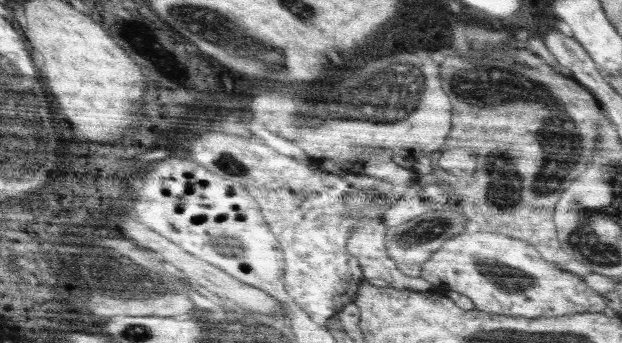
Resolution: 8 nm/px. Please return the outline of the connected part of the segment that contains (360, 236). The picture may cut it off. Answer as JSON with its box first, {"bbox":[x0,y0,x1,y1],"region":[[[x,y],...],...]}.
{"bbox":[346,216,434,291],"region":[[[382,216],[370,218],[370,220],[362,220],[356,224],[356,228],[350,232],[348,240],[346,240],[346,248],[350,250],[352,256],[358,258],[360,268],[364,270],[364,278],[366,280],[384,280],[386,286],[395,288],[395,290],[410,290],[410,291],[429,291],[434,290],[432,283],[420,277],[410,277],[402,273],[397,267],[394,259],[388,256],[386,247],[384,247],[384,240],[386,240],[385,222],[382,222]]]}

